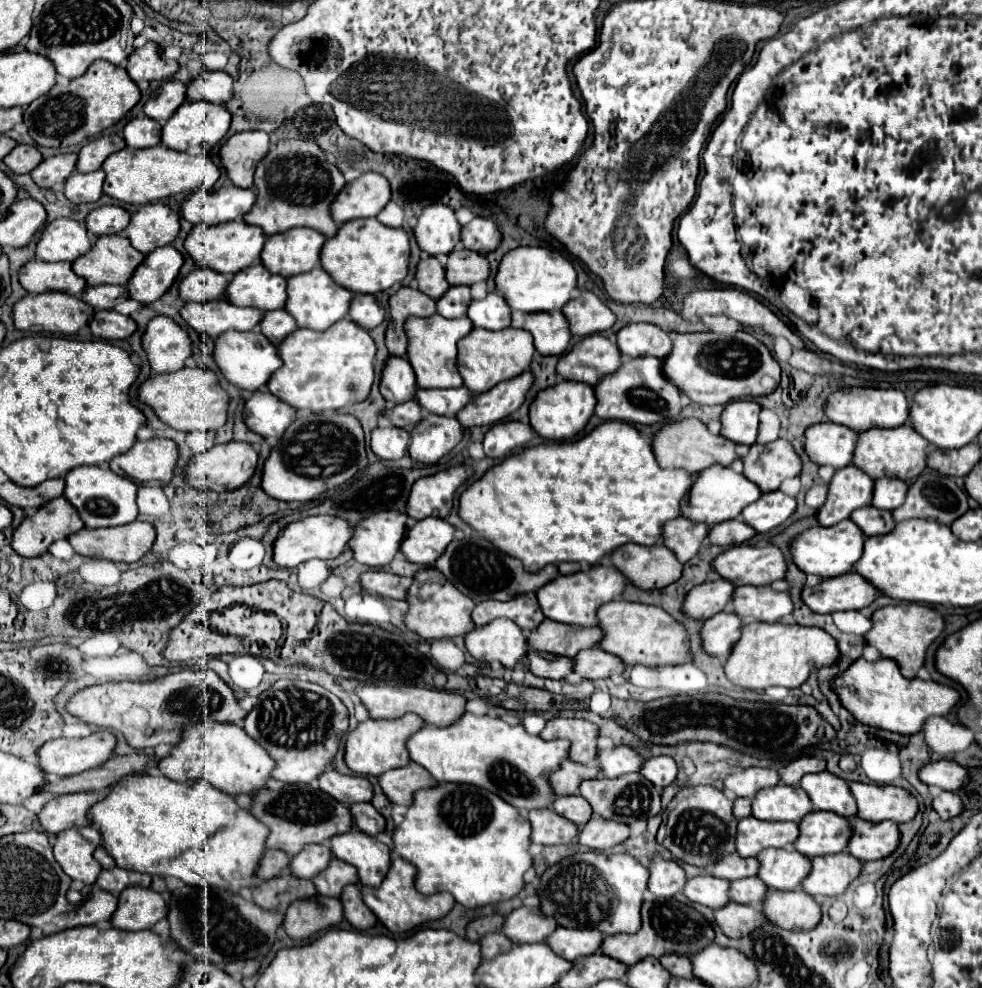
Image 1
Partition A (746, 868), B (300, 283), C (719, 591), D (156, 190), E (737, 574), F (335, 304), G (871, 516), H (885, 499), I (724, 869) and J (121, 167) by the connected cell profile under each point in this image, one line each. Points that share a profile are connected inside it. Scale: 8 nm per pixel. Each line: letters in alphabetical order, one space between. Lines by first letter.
A I
B F
C
D J
E
G
H

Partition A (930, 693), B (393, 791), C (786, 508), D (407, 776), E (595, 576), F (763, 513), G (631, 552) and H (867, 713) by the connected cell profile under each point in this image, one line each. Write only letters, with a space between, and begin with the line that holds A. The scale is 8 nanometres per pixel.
A H
B D
C F
E
G

